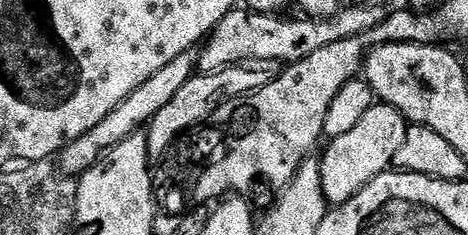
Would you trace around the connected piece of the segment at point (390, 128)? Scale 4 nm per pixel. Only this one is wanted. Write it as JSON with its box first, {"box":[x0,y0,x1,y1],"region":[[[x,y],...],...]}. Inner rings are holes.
{"box":[319,103,408,206],"region":[[[377,103],[369,107],[364,117],[352,127],[346,135],[337,135],[326,142],[321,153],[319,166],[321,167],[321,187],[328,206],[344,205],[361,187],[365,187],[382,173],[392,168],[393,155],[405,143],[405,131],[408,121],[393,107]]]}

